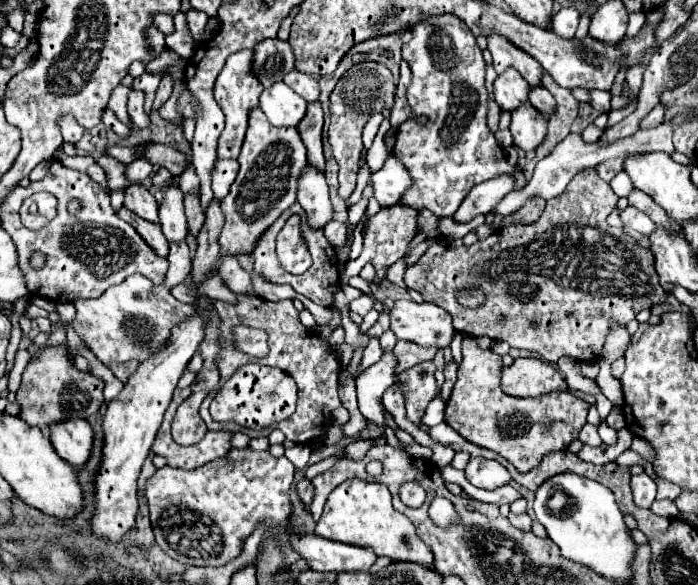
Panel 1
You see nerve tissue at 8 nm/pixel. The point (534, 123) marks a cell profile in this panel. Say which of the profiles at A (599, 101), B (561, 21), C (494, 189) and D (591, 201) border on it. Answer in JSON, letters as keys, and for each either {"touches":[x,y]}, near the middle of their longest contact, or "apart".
{"A":"apart","B":"apart","C":"apart","D":"apart"}

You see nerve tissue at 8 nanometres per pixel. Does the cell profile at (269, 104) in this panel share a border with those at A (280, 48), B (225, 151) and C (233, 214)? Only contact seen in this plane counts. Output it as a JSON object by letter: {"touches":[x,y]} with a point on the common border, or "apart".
{"A":{"touches":[273,84]},"B":{"touches":[259,97]},"C":{"touches":[274,124]}}

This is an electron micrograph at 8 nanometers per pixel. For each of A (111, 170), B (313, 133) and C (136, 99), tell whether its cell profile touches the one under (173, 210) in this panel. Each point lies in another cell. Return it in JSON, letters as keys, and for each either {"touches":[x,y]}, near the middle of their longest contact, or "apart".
{"A":"apart","B":"apart","C":"apart"}

